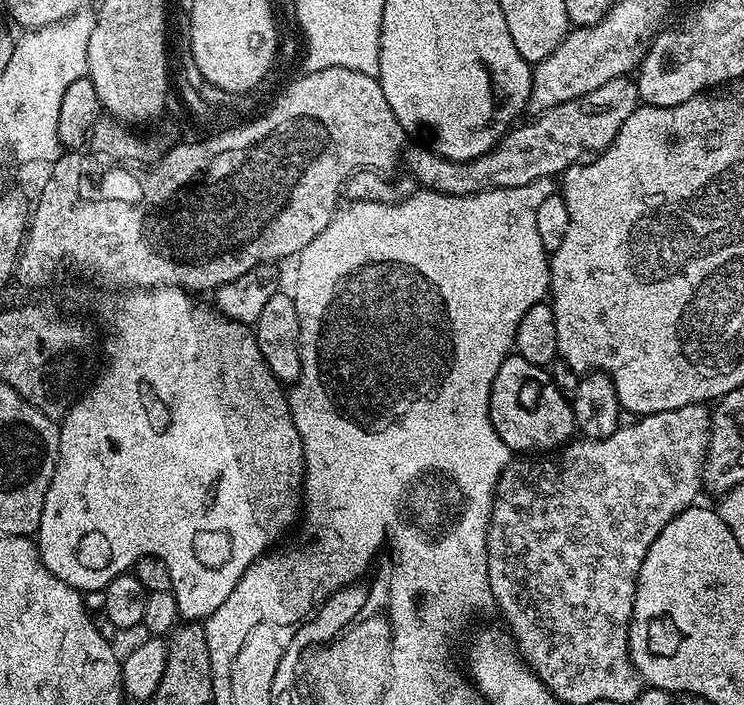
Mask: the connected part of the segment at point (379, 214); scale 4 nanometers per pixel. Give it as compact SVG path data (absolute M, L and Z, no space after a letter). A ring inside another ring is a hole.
M547 176L526 186L495 188L489 192L475 192L473 196L447 196L441 192L417 190L410 198L397 204L358 200L344 206L348 208L341 207L326 226L326 230L322 230L322 234L318 234L314 242L310 242L299 252L295 261L296 289L291 289L290 295L298 310L300 377L291 385L292 393L287 393L286 399L292 421L298 430L298 438L302 440L304 447L302 525L304 524L304 536L308 540L301 544L288 544L285 548L277 547L258 557L246 570L246 574L242 574L234 590L230 590L230 598L226 598L226 602L222 602L222 606L218 606L218 610L214 610L214 614L210 614L203 621L206 646L210 650L213 683L223 681L224 671L230 666L230 657L234 655L238 641L259 621L270 618L274 622L280 622L292 620L295 616L304 616L311 610L316 596L324 600L331 592L354 594L354 570L360 566L360 560L358 548L352 548L352 532L358 534L358 524L390 524L390 514L414 492L414 476L420 470L442 474L442 470L454 458L452 448L464 448L464 444L472 444L472 438L478 438L484 454L510 454L506 442L498 438L494 422L490 418L490 390L502 362L513 351L515 334L522 316L535 303L543 301L550 292L550 256L538 236L536 221L538 206L554 193L552 184L553 177ZM352 460L354 468L360 468L360 462L376 460L374 476L380 478L370 482L362 496L356 494L356 488L344 488L344 484L352 484Z

